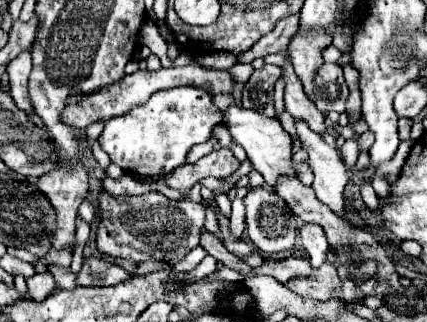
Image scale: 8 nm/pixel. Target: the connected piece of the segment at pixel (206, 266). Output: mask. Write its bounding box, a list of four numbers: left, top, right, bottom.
[172,256,218,282]

